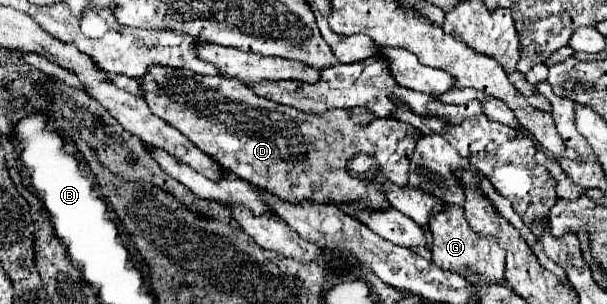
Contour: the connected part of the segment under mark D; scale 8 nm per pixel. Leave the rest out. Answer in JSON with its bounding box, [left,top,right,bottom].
[141,65,419,211]

